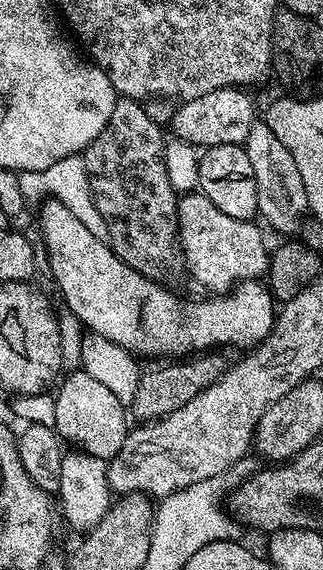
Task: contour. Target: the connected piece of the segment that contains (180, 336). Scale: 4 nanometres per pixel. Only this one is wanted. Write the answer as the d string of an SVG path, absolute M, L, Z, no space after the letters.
M46 197L40 203L41 215L38 216L37 222L41 225L41 238L45 241L45 254L49 257L49 270L53 273L53 282L57 285L57 290L61 293L61 298L65 301L64 309L72 313L81 322L82 327L90 334L98 334L107 340L111 340L116 346L121 346L124 350L128 350L133 356L140 356L139 354L146 354L149 358L157 358L153 360L181 360L186 356L196 356L202 352L213 352L218 348L225 348L221 346L245 346L244 348L252 348L258 342L264 340L272 330L275 321L275 299L270 293L270 288L264 281L254 280L252 282L239 282L233 287L228 294L220 296L206 297L206 302L180 302L175 295L172 294L172 289L166 288L160 282L153 282L150 278L144 278L139 272L135 272L135 268L128 266L118 254L113 252L109 247L108 241L105 238L95 236L91 232L91 228L86 228L80 220L73 215L67 208L67 204L63 204L59 200Z

